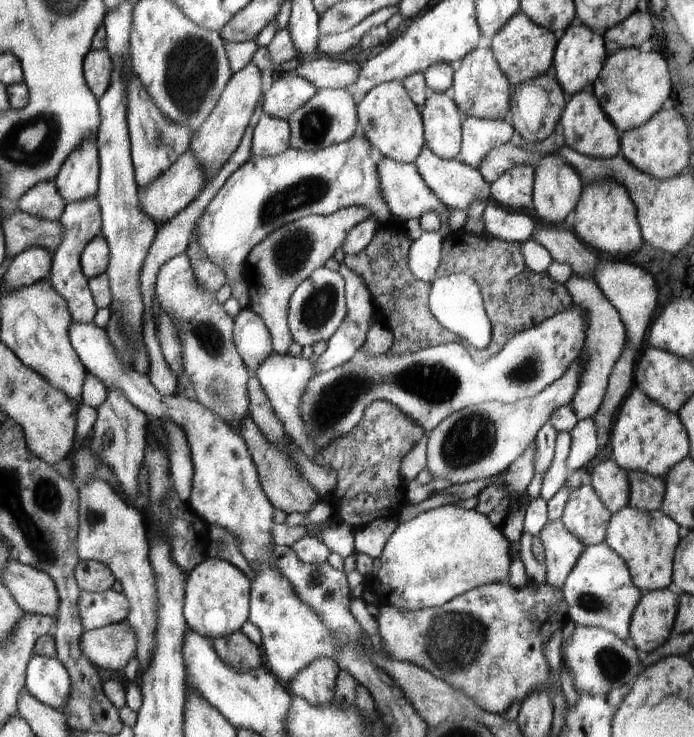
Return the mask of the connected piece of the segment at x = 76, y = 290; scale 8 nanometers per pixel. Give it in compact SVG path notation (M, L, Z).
M96 196L91 199L70 202L64 209L64 214L59 218L62 224L62 242L52 252L52 270L48 279L55 286L56 292L67 301L71 316L76 323L92 323L97 311L93 296L90 292L87 278L80 268L80 254L92 238L101 236L101 212Z

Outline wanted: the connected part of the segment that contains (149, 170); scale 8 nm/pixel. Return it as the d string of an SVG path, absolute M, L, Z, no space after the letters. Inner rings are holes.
M124 66L124 76L128 76L131 158L134 161L138 188L144 190L146 186L150 186L160 174L166 172L188 150L192 134L190 134L188 126L168 120L158 110L158 106L148 96L148 90L140 84L140 80L138 80L138 76L133 70Z

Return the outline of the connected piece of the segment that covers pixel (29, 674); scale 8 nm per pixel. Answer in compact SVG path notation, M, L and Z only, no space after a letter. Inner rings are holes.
M32 655L27 664L25 689L38 702L63 713L70 698L70 686L69 672L57 657Z

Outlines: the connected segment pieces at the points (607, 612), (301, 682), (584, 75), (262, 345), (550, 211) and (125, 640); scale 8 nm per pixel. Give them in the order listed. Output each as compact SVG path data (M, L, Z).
M605 542L586 546L565 580L562 594L570 620L582 627L600 627L630 642L629 626L640 590L634 586L627 564Z
M330 658L314 660L296 674L288 685L289 692L308 700L312 706L334 706L334 688L339 671L339 666Z
M579 21L572 23L565 31L564 36L557 40L553 56L554 72L566 96L574 96L578 92L589 91L600 74L607 52L603 35L596 33L591 28Z
M247 306L234 317L233 338L236 350L251 376L273 352L270 332L264 321Z
M553 153L542 157L534 169L533 208L531 214L537 223L559 225L576 208L582 194L583 180L570 164Z
M112 622L110 625L84 631L80 640L82 654L96 667L108 670L124 670L136 656L136 634L126 622Z

